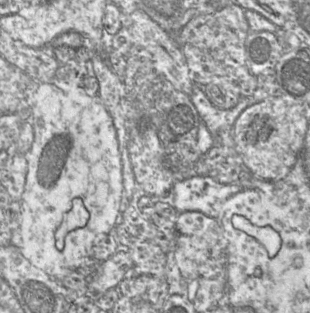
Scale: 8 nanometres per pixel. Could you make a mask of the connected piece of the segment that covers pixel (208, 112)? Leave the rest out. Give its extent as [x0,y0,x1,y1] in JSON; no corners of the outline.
[189,84,253,138]

